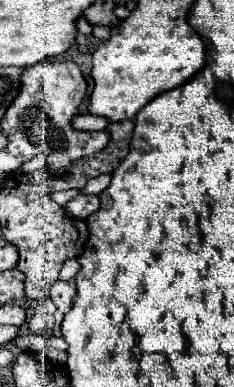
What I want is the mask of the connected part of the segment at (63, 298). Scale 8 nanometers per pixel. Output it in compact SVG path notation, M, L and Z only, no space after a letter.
M57 281L53 285L53 289L51 289L51 299L55 301L55 305L57 305L57 309L61 313L67 313L71 309L75 295L77 295L75 285L73 283L67 283L67 281Z

